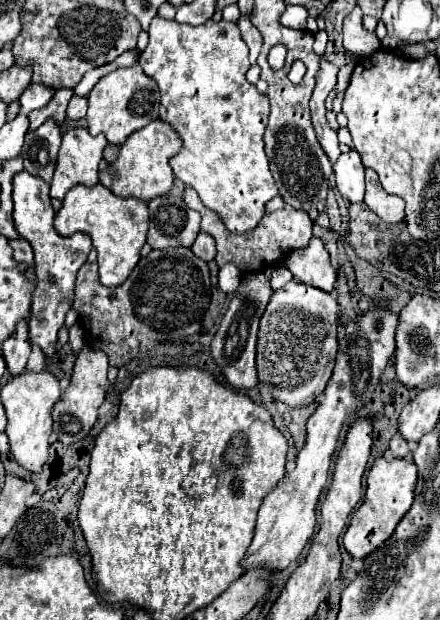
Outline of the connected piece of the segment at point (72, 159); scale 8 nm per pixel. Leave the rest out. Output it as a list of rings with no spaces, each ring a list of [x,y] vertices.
[[[70,128],[62,136],[62,146],[58,150],[56,170],[50,184],[50,196],[62,200],[66,192],[76,186],[96,186],[98,184],[98,164],[102,160],[102,150],[106,146],[102,134],[92,136],[86,128]]]

